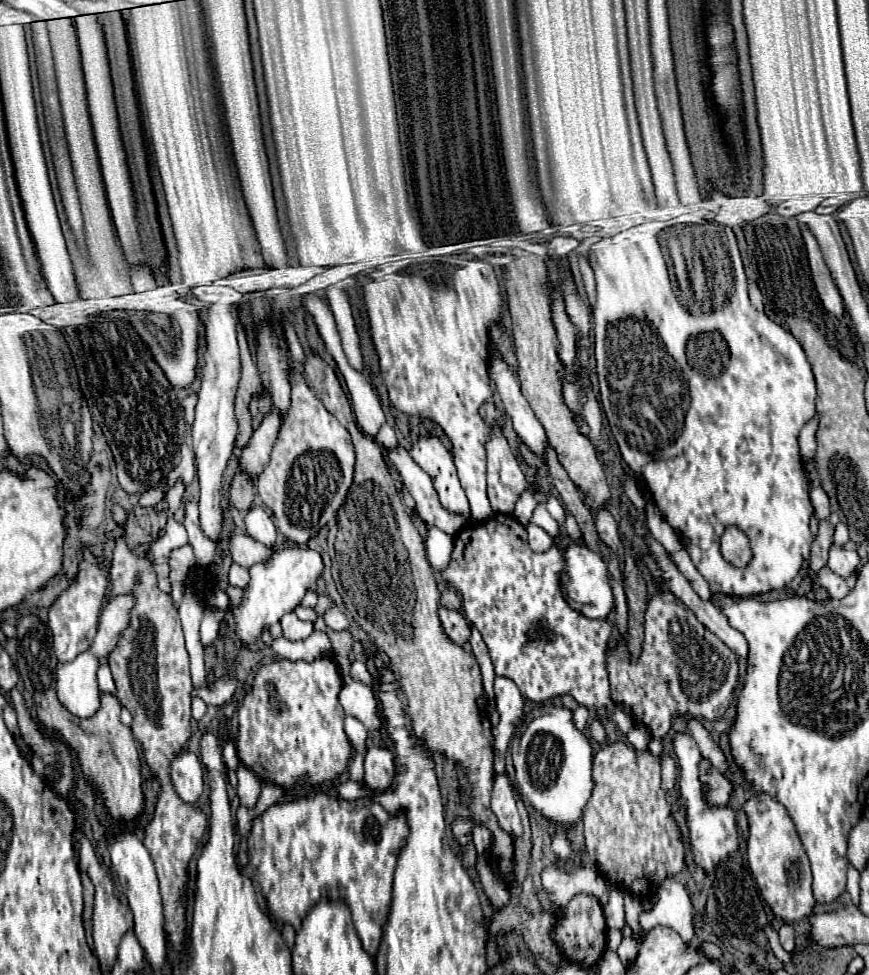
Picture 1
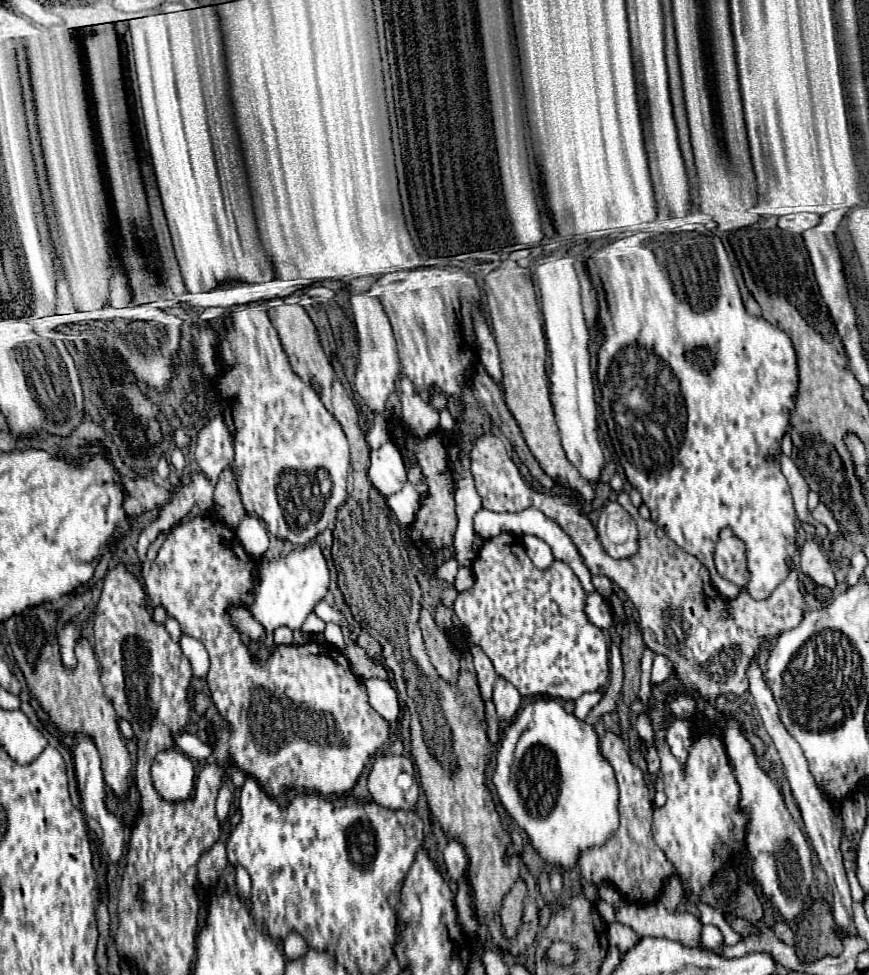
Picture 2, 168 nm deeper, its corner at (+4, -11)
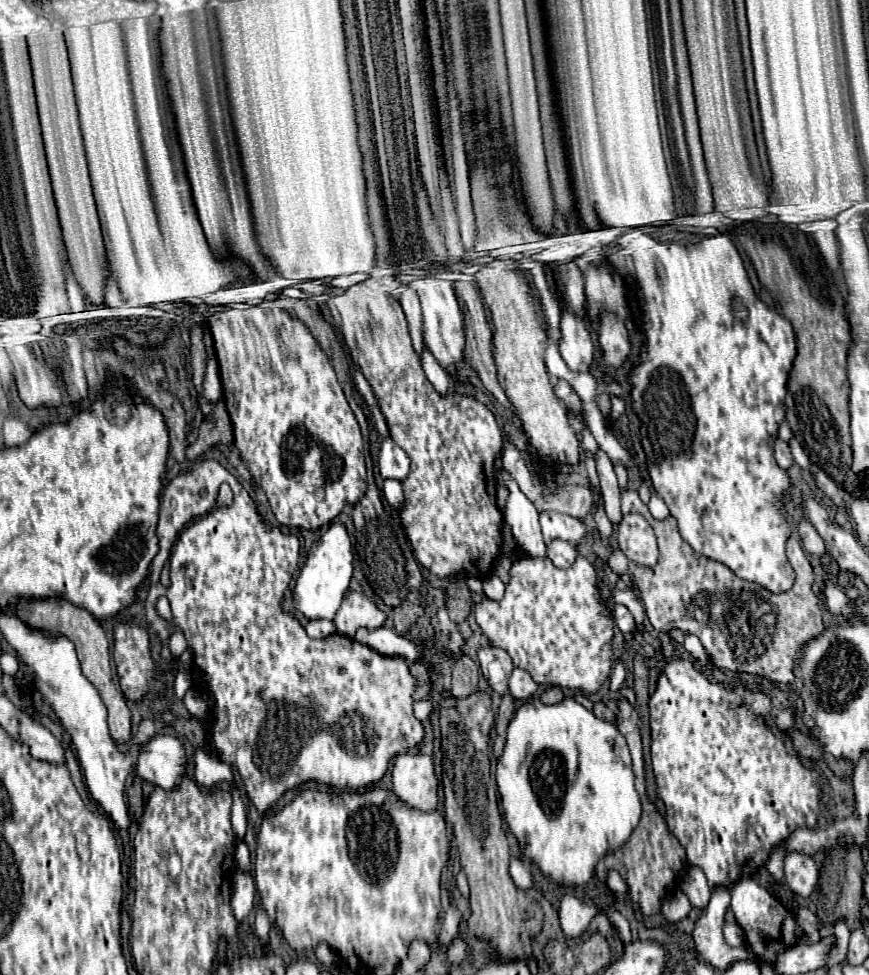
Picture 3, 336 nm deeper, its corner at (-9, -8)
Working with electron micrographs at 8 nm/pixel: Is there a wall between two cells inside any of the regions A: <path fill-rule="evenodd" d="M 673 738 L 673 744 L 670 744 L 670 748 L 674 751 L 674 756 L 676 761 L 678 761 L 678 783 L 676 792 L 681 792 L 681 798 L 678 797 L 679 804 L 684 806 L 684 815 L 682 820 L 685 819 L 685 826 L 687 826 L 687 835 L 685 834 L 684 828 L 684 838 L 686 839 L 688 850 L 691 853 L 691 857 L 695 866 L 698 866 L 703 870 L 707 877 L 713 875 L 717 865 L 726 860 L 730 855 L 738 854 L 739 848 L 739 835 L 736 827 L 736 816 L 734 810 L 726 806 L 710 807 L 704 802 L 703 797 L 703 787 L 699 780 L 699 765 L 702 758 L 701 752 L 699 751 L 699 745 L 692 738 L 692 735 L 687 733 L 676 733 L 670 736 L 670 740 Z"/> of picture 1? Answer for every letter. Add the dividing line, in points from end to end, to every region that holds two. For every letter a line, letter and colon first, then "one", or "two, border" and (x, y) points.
A: one

